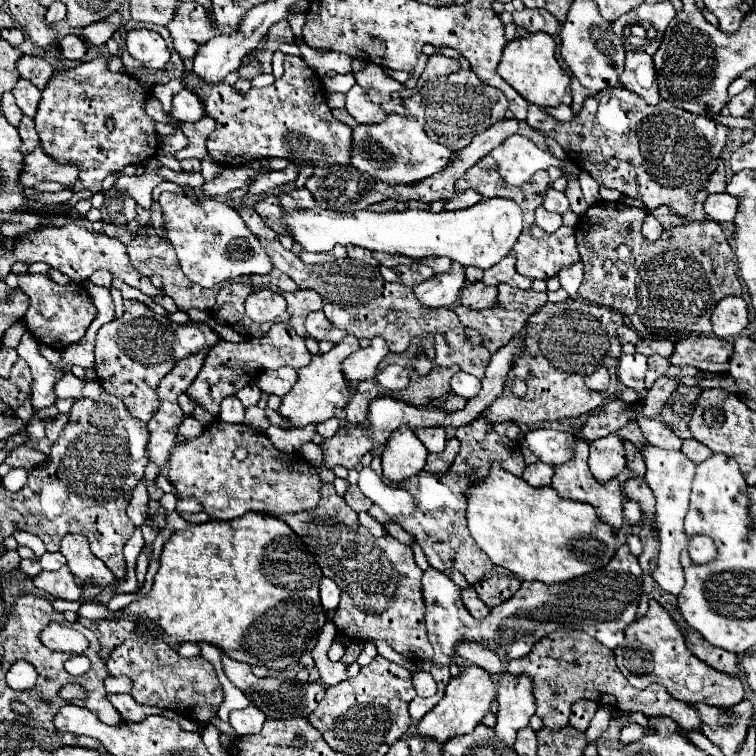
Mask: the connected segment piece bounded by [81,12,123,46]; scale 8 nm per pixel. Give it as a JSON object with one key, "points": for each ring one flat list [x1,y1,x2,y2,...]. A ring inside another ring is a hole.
{"points":[[113,12,107,20,103,20,99,24,89,24,87,28,83,28,81,36,91,46,103,46,121,26,123,26,123,16,119,12]]}

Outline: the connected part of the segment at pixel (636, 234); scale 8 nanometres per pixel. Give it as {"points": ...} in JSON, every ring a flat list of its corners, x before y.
{"points":[[623,202,597,204,579,218,575,226,577,246,581,262,585,266,585,278,579,288,579,296,597,306,609,306,629,316,633,328,647,336,689,336,689,334,711,334,711,312,717,302,725,296,741,296,741,282,737,276,735,254,721,230,713,220,687,222,669,228,661,234,657,242,649,242,641,234,641,224,647,212,643,208,633,208]]}

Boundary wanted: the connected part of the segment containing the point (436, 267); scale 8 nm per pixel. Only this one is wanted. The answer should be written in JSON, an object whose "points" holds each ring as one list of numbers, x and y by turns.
{"points":[[427,258,427,260,421,260,421,262,427,264,427,266,431,266,435,274,439,274,439,272,447,272,449,266,451,266,451,260,447,260,447,258]]}

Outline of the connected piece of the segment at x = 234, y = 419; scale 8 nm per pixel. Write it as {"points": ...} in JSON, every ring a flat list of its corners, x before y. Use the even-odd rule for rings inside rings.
{"points":[[227,396,221,404,219,420,229,422,229,424,241,424,243,422,243,412,245,412,245,406,241,404,241,400,237,396]]}

